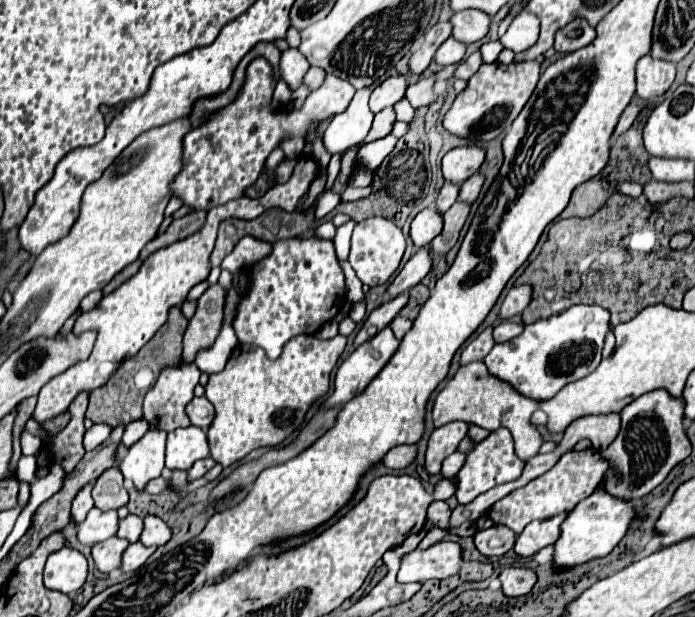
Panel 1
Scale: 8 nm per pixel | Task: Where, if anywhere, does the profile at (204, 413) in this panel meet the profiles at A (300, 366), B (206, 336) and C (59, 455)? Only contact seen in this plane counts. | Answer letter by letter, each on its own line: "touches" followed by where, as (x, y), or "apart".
A: touches (214, 410)
B: apart
C: apart

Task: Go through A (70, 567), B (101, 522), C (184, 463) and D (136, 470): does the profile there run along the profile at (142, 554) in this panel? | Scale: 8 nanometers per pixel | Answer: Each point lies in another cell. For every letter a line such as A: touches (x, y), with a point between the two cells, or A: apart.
A: apart
B: apart
C: apart
D: apart

